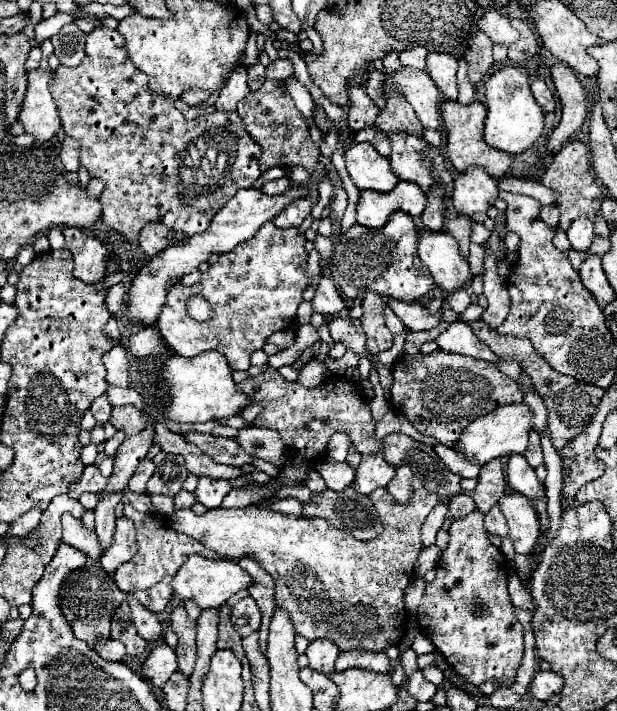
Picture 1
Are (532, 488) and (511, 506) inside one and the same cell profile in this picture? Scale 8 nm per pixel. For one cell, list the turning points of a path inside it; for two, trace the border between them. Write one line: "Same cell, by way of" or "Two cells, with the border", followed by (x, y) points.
Two cells, with the border (510, 491), (520, 493), (521, 495), (527, 496), (529, 499), (532, 499), (534, 501), (536, 508), (538, 509), (538, 514), (540, 515), (541, 533)

